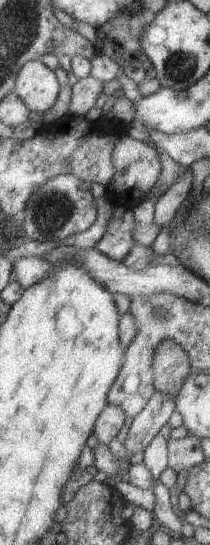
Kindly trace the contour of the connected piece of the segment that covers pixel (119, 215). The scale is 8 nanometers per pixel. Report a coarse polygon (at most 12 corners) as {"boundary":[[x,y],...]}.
{"boundary":[[113,206],[93,248],[121,261],[136,242],[132,211]]}

